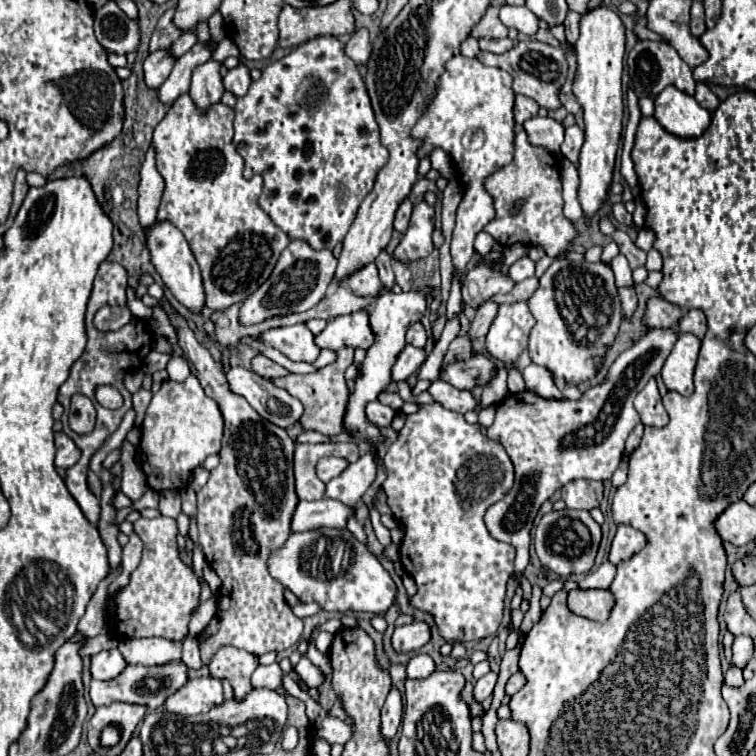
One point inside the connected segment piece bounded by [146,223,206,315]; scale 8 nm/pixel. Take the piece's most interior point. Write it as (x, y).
(169, 252)

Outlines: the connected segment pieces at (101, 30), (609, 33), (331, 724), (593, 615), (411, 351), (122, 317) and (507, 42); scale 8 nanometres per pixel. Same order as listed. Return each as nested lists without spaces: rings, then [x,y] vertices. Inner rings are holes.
[[[108,1],[94,13],[94,31],[98,43],[118,55],[128,55],[138,49],[140,43],[140,25],[138,19],[126,17],[126,13],[114,3]]]
[[[598,7],[582,15],[580,37],[574,43],[576,49],[576,77],[574,77],[574,97],[584,111],[584,145],[580,151],[578,173],[578,201],[582,205],[584,217],[592,219],[598,215],[606,201],[606,193],[612,181],[614,159],[622,133],[622,69],[624,69],[624,25],[618,13],[608,7]]]
[[[326,717],[322,721],[322,725],[318,727],[318,735],[324,741],[328,741],[330,745],[332,743],[344,745],[350,739],[350,725],[344,723],[344,721],[340,721],[340,719],[336,719],[336,717]]]
[[[588,589],[588,591],[568,591],[568,609],[576,615],[594,621],[606,621],[614,607],[614,597],[610,591],[602,589]]]
[[[406,345],[402,353],[396,357],[396,363],[392,365],[392,379],[404,381],[408,375],[412,375],[420,365],[424,363],[424,349]]]
[[[114,305],[114,307],[102,307],[98,311],[98,315],[94,317],[94,325],[100,329],[100,331],[118,331],[120,327],[128,325],[132,321],[132,313],[128,309],[128,305]]]
[[[504,37],[504,39],[480,39],[480,49],[496,53],[496,55],[502,55],[502,53],[510,51],[512,47],[514,47],[514,41],[510,37]]]

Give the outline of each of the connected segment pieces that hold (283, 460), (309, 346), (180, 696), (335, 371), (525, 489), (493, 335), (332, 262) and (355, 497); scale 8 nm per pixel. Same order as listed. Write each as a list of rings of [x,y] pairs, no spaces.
[[[162,297],[158,305],[166,311],[168,321],[172,323],[178,345],[184,353],[184,359],[188,361],[192,373],[198,377],[206,393],[218,401],[222,415],[224,415],[224,439],[222,439],[222,449],[220,449],[220,465],[212,469],[208,483],[198,491],[198,545],[208,561],[208,565],[214,569],[214,573],[220,577],[222,585],[216,597],[216,619],[218,619],[218,631],[214,635],[208,635],[206,629],[198,635],[198,645],[200,645],[200,657],[202,663],[208,665],[214,657],[214,653],[224,647],[232,645],[236,649],[248,651],[256,657],[264,655],[266,651],[284,651],[288,647],[294,647],[300,641],[302,633],[302,619],[298,619],[290,605],[284,599],[286,587],[270,577],[266,561],[270,555],[284,545],[284,541],[292,535],[290,531],[290,521],[294,515],[294,509],[298,505],[298,495],[294,491],[294,441],[288,437],[288,433],[280,427],[274,427],[272,423],[266,423],[252,407],[250,403],[242,397],[230,391],[230,385],[226,381],[226,375],[218,363],[214,363],[212,355],[204,345],[198,343],[194,337],[192,329],[188,327],[186,319],[174,311],[170,301]]]
[[[304,323],[292,325],[292,327],[270,329],[262,333],[262,339],[292,361],[314,363],[320,353],[320,347],[314,343],[312,331]]]
[[[196,677],[182,687],[182,691],[166,699],[164,709],[176,715],[198,715],[224,703],[222,683],[214,677]]]
[[[344,347],[342,351],[338,351],[338,361],[320,369],[318,373],[310,373],[310,375],[286,375],[280,379],[272,379],[278,387],[286,389],[292,397],[300,399],[304,405],[304,415],[300,419],[300,423],[310,431],[320,431],[326,435],[338,435],[344,429],[344,413],[346,413],[346,405],[348,405],[348,387],[346,387],[346,379],[344,379],[344,371],[352,365],[352,357],[354,357],[354,349],[352,347]]]
[[[652,329],[634,347],[626,349],[610,367],[606,381],[590,387],[580,401],[548,401],[530,391],[522,391],[506,397],[496,407],[496,419],[486,433],[504,445],[514,463],[516,481],[502,501],[486,509],[484,523],[494,539],[516,547],[512,577],[518,589],[524,569],[528,567],[530,529],[540,505],[550,499],[556,489],[574,479],[606,481],[612,477],[620,465],[630,431],[640,423],[632,401],[648,379],[660,373],[676,339],[674,329]]]
[[[526,303],[500,305],[498,315],[486,335],[486,349],[494,359],[504,363],[514,363],[518,355],[526,349],[530,329],[534,327],[534,317]]]
[[[290,243],[284,253],[280,255],[272,275],[262,283],[240,307],[238,321],[244,327],[262,323],[272,317],[280,315],[290,315],[290,313],[302,313],[312,309],[326,293],[332,277],[334,277],[334,267],[338,261],[334,259],[332,251],[314,251],[312,247],[306,247],[306,243]]]
[[[370,449],[356,463],[350,463],[338,477],[326,483],[326,497],[338,499],[350,507],[360,503],[366,489],[376,479],[376,451]]]

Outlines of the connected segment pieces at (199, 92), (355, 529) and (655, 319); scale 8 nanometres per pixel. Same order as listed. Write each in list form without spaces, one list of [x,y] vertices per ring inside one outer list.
[[[212,59],[194,69],[190,97],[200,111],[208,111],[212,105],[220,103],[220,99],[224,95],[222,77],[218,71],[220,71],[220,63],[216,63]]]
[[[352,515],[350,517],[350,521],[348,521],[348,531],[360,541],[360,543],[364,543],[364,545],[368,545],[368,537],[366,537],[366,533],[364,533],[364,529],[362,529],[362,525],[356,521],[356,517]]]
[[[654,297],[648,301],[644,321],[650,327],[672,327],[674,323],[678,323],[682,319],[682,315],[684,315],[682,309],[674,307],[672,303],[666,303],[662,297]]]

